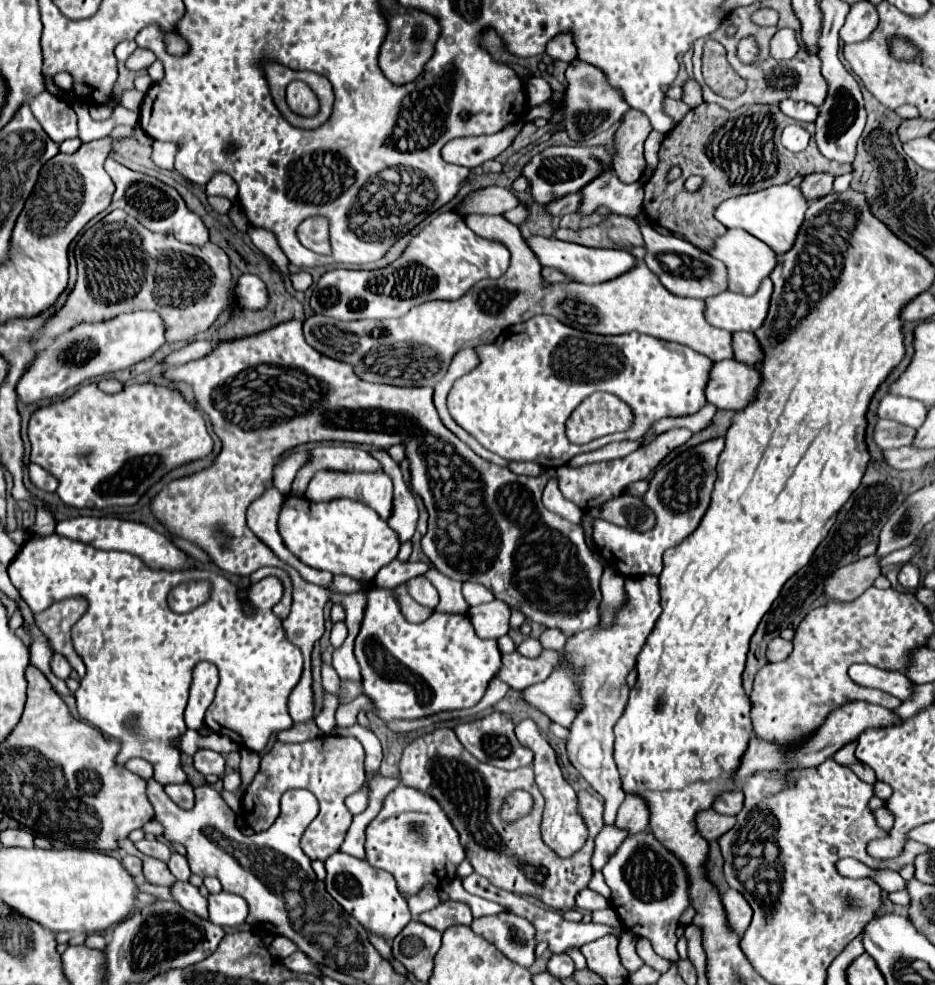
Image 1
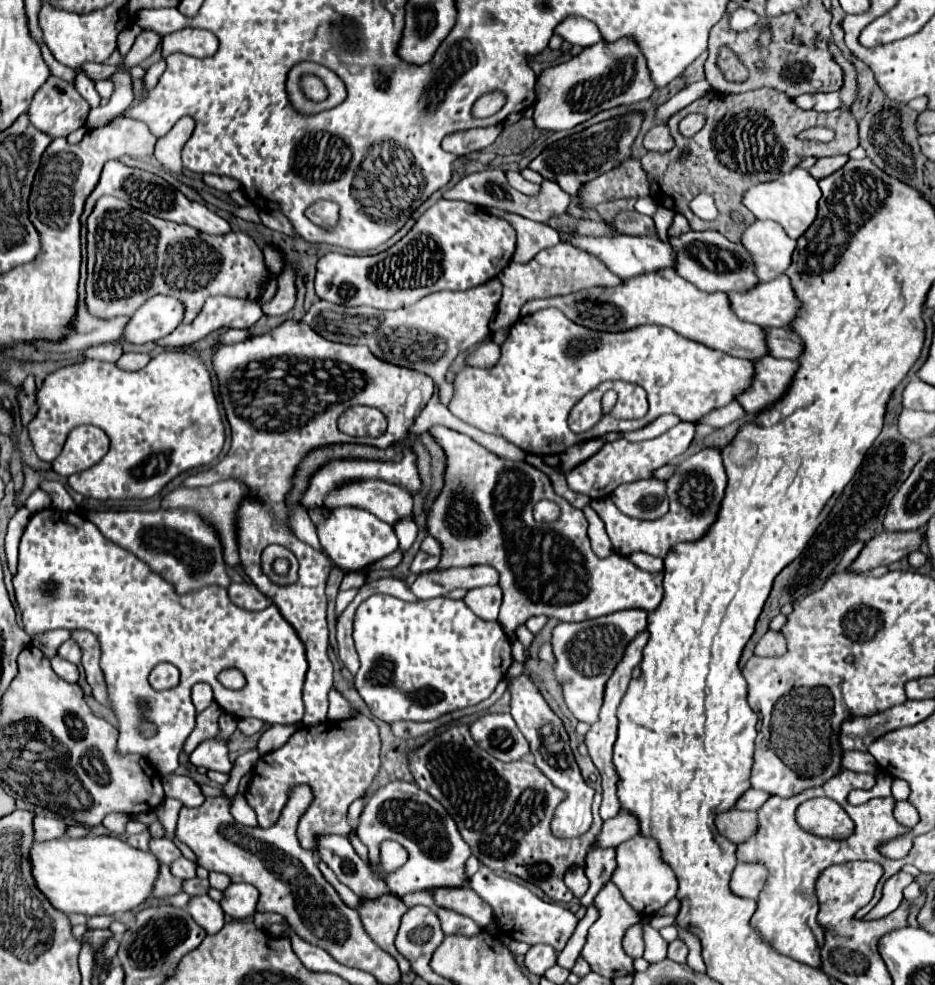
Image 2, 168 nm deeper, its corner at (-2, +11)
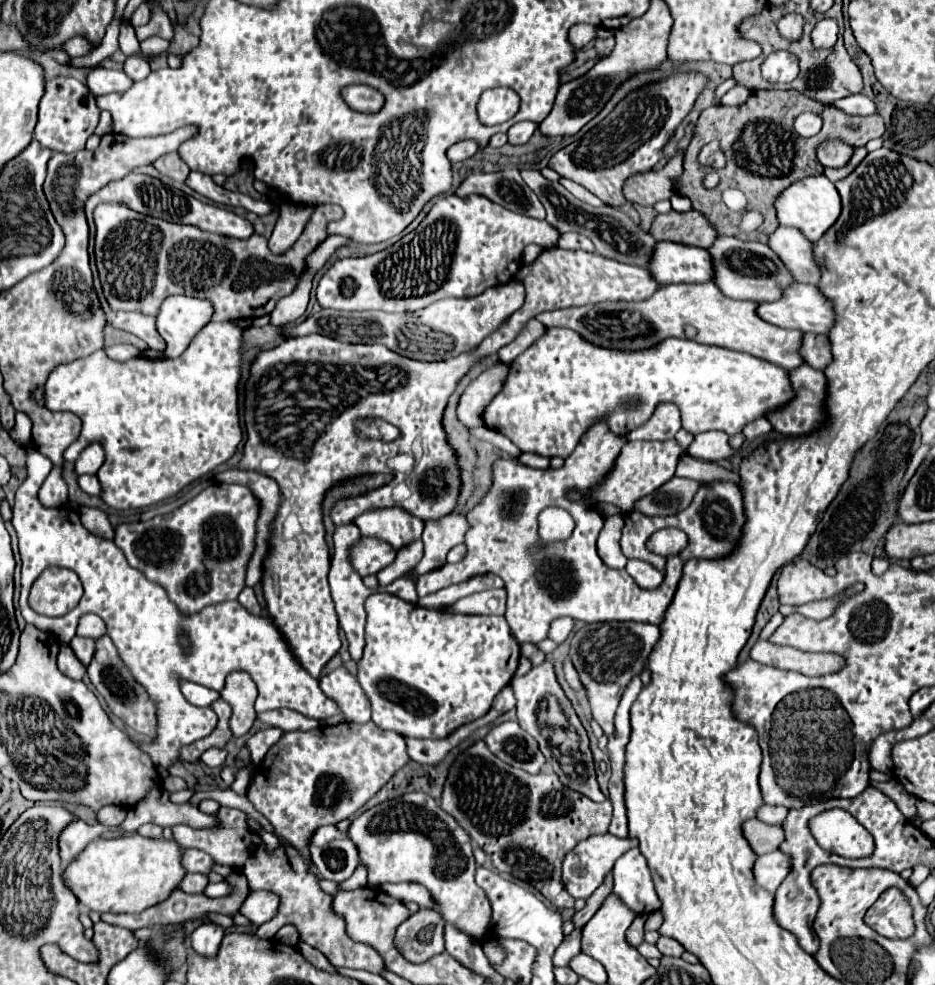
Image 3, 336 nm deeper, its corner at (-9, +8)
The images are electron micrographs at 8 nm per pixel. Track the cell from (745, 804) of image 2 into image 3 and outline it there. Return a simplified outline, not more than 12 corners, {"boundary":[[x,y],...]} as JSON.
{"boundary":[[763,804],[757,818],[767,824],[781,824],[787,816],[785,806]]}

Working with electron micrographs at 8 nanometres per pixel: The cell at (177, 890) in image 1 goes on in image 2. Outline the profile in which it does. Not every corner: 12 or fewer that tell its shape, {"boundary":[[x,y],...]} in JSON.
{"boundary":[[208,895],[192,897],[188,911],[214,935],[224,927],[224,911]]}

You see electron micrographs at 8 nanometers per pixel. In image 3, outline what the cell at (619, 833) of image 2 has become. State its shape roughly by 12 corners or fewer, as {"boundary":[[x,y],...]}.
{"boundary":[[599,834],[563,860],[563,884],[587,900],[639,840]]}

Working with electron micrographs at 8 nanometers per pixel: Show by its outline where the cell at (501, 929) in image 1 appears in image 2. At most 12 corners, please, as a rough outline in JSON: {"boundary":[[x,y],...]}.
{"boundary":[[432,889],[434,903],[476,921],[494,913],[472,889]]}

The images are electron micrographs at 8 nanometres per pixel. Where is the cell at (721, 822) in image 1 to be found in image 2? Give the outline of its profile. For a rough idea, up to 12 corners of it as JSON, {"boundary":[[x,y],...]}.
{"boundary":[[730,809],[716,817],[718,831],[740,845],[758,831],[754,811]]}

